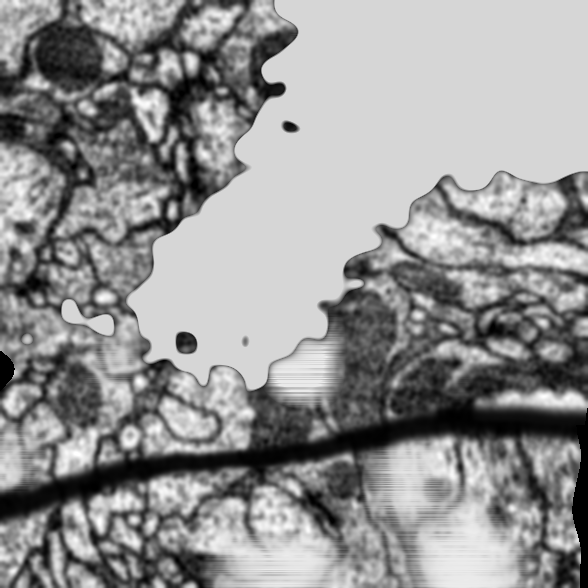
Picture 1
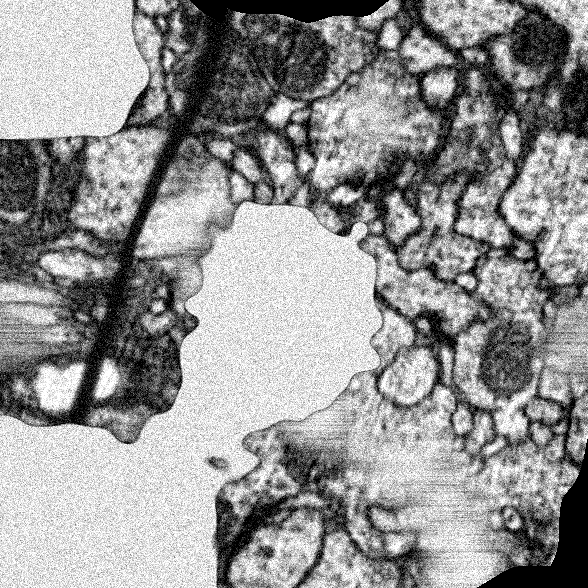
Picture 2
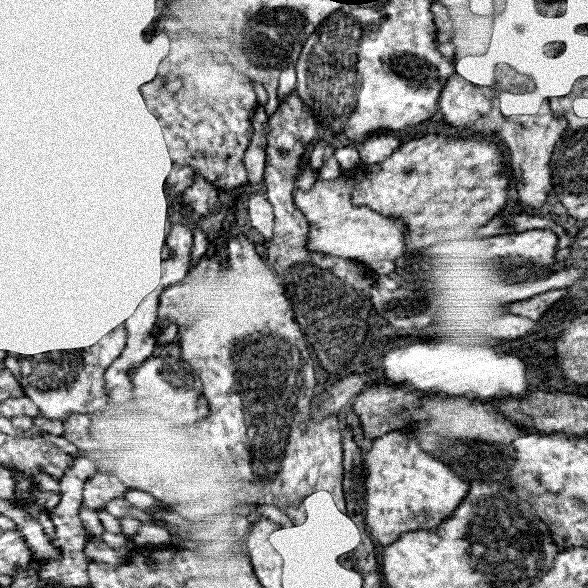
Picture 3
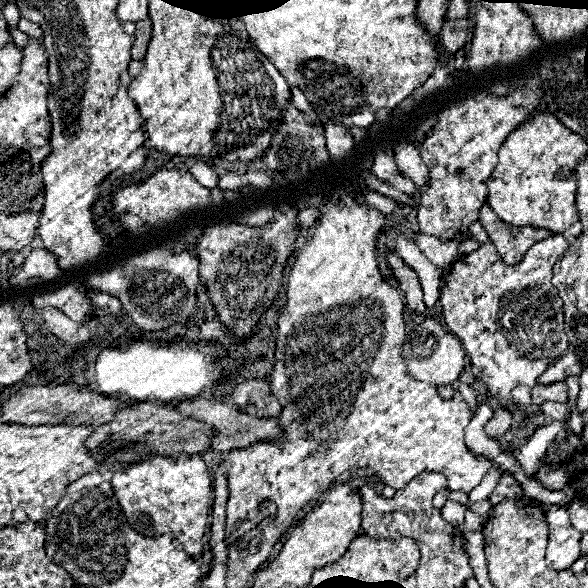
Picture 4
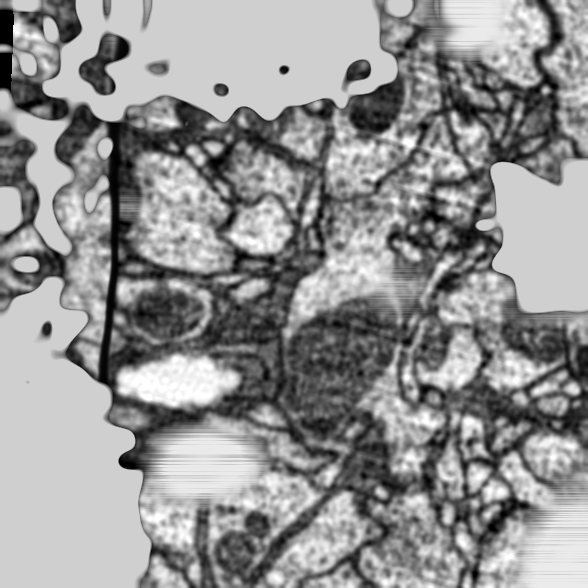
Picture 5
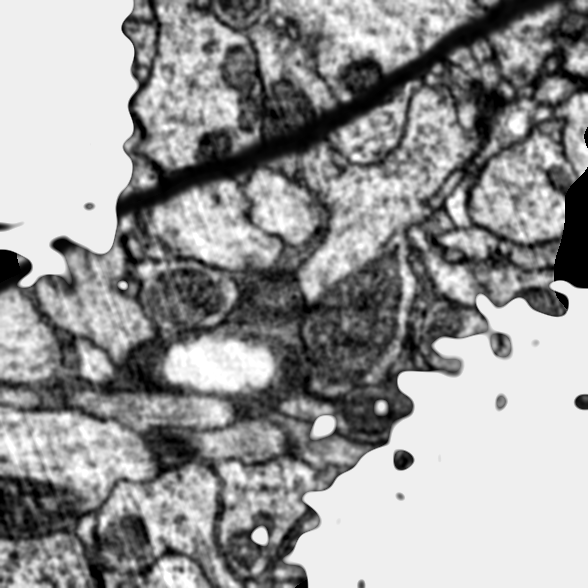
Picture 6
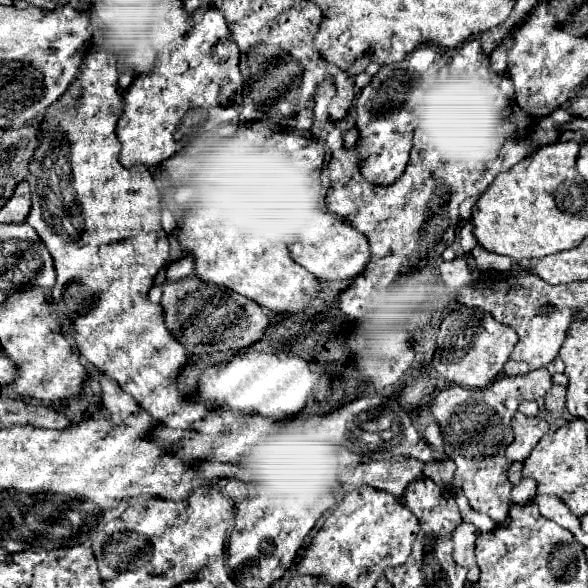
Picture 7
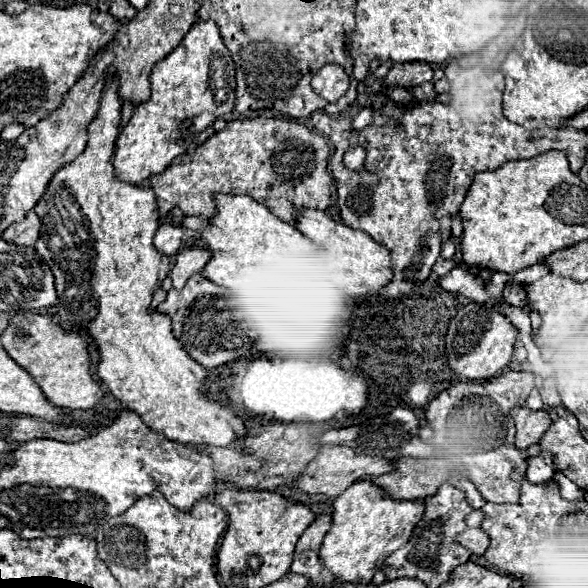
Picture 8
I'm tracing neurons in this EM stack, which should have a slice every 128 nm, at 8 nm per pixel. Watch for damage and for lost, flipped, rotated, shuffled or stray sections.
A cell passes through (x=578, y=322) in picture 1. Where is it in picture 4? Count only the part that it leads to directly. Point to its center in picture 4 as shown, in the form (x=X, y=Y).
(x=97, y=126)

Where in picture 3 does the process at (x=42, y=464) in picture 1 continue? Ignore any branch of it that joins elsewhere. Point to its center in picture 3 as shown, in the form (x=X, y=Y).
(x=22, y=423)

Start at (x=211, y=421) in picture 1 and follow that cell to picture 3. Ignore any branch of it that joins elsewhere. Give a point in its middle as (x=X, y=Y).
(x=165, y=388)

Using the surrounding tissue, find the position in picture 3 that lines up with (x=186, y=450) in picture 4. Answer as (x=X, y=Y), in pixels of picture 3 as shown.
(x=383, y=444)

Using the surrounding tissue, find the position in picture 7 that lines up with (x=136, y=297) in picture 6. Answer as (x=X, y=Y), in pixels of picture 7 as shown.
(x=146, y=316)

